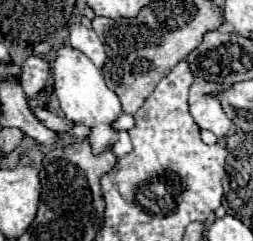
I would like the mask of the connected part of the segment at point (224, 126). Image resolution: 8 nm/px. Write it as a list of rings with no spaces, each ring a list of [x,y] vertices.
[[[195,79],[189,93],[189,111],[193,119],[201,129],[213,131],[219,139],[227,137],[233,129],[233,121],[223,113],[223,105],[219,105],[219,93],[223,93],[223,89],[227,87]]]

